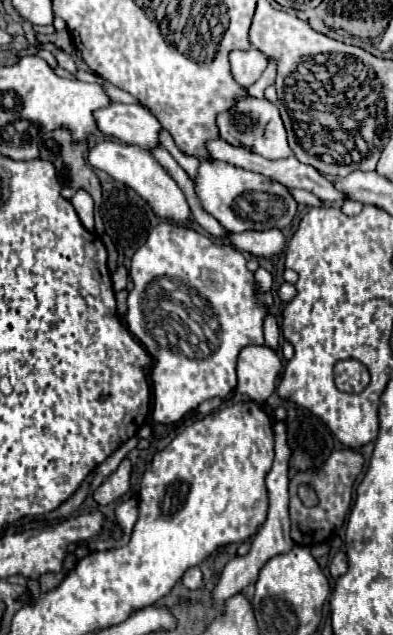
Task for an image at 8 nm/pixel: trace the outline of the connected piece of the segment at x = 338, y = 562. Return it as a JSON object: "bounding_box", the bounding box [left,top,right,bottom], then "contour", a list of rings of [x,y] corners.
{"bounding_box":[329,550,347,578],"contour":[[[339,550],[339,552],[333,556],[333,560],[331,560],[331,564],[329,564],[329,572],[331,572],[333,578],[339,578],[341,574],[347,572],[347,556],[345,556],[343,550]]]}

